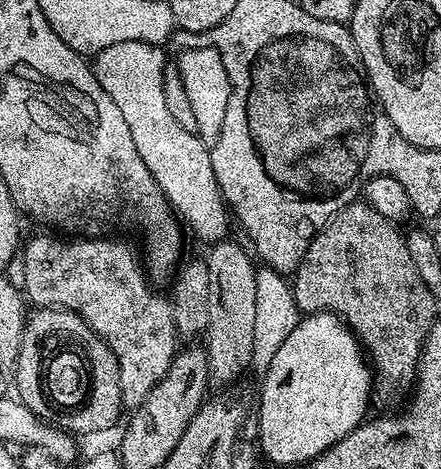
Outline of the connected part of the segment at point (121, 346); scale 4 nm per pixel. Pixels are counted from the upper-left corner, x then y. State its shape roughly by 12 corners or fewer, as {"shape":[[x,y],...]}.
{"shape":[[42,231],[31,306],[80,315],[149,391],[180,345],[133,247]]}

